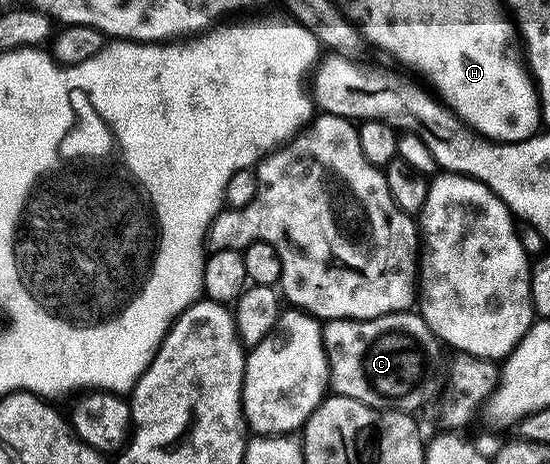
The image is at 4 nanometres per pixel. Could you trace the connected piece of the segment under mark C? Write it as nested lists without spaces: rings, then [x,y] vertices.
[[[415,310],[373,319],[329,319],[323,328],[328,377],[335,394],[354,397],[354,401],[379,411],[416,413],[445,386],[446,367],[440,364],[442,344]]]

